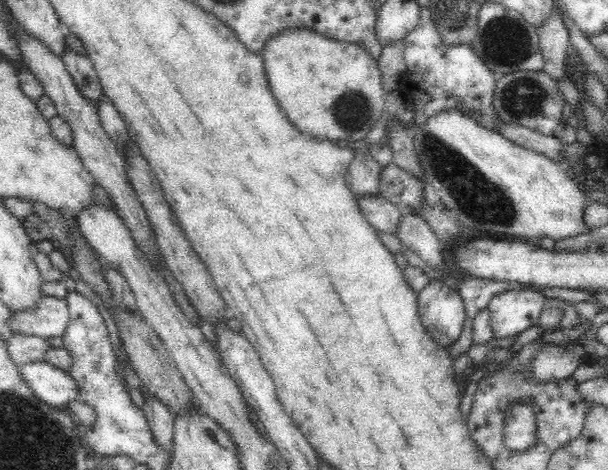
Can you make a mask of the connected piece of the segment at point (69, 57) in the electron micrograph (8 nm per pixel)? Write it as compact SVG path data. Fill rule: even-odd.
M65 44L65 51L63 51L61 59L79 88L81 95L91 103L97 104L97 101L103 97L104 91L103 86L100 84L98 73L89 58L85 55L77 54Z

